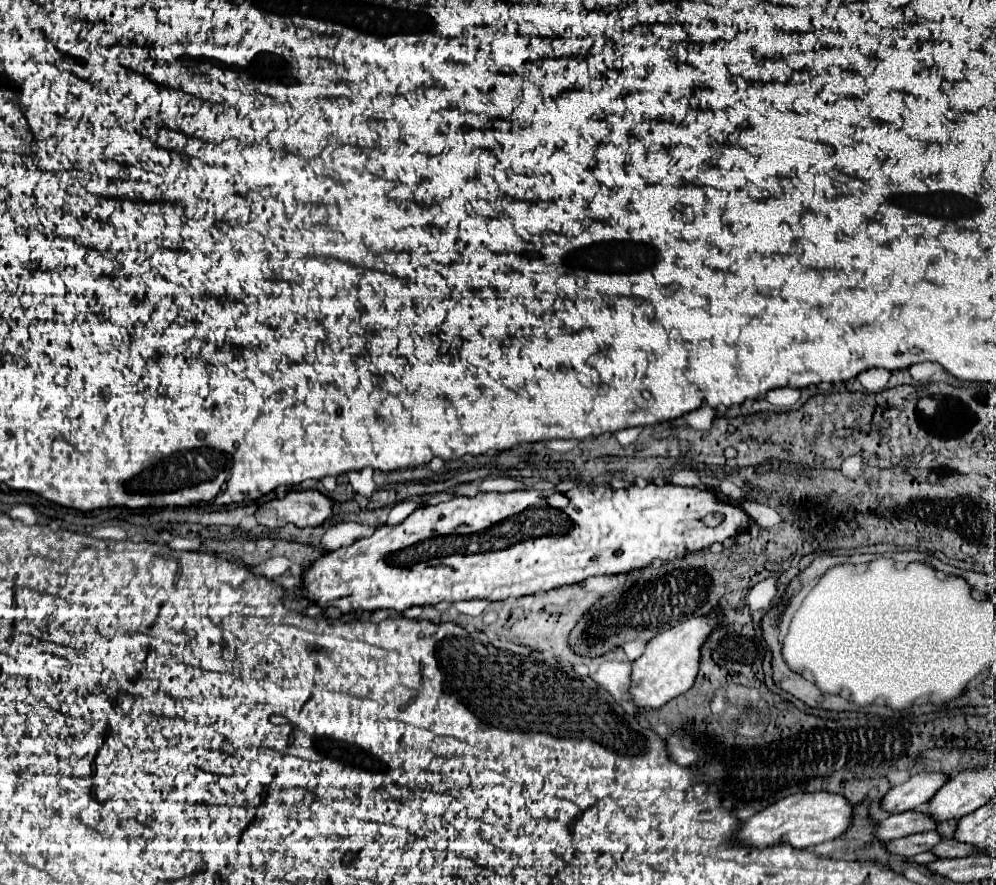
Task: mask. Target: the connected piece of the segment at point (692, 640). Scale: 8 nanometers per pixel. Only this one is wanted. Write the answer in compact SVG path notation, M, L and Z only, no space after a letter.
M711 613L703 617L693 617L653 637L647 643L643 655L631 665L631 685L623 693L623 701L633 703L637 709L659 709L667 701L685 693L693 685L695 675L699 671L699 649L717 625L719 619Z

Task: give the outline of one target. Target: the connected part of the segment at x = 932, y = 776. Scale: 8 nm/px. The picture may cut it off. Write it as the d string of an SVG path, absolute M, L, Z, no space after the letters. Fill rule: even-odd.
M913 773L905 783L895 785L889 789L889 793L881 799L881 809L887 813L903 813L919 809L925 801L929 801L935 791L947 783L947 779L941 773Z

